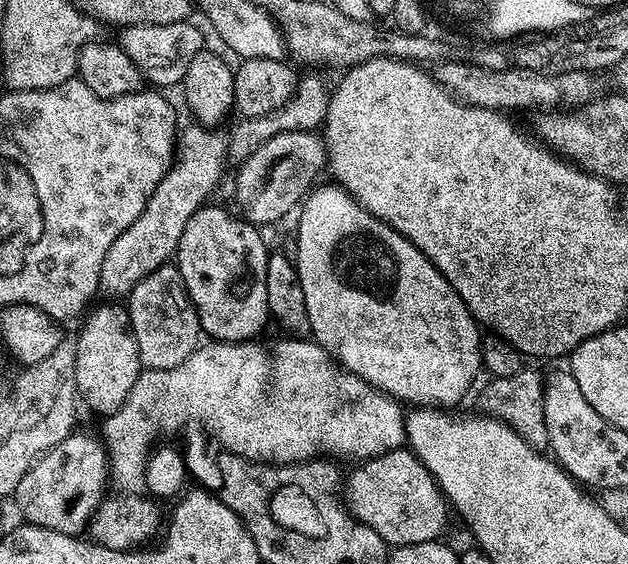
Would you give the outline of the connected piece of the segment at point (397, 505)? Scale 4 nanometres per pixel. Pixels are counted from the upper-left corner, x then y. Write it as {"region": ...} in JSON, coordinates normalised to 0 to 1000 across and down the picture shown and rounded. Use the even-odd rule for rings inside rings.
{"region":[[[651,796],[619,800],[581,816],[548,849],[548,897],[586,938],[605,945],[623,972],[688,963],[710,941],[713,894],[697,856]]]}

